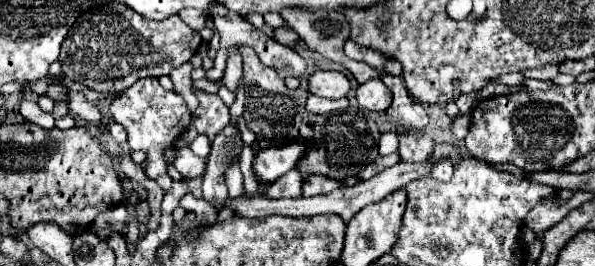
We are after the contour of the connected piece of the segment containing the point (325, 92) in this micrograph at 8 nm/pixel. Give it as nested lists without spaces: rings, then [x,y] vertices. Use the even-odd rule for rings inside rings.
[[[316,71],[310,77],[310,93],[324,99],[344,99],[350,91],[350,79],[342,71]]]

